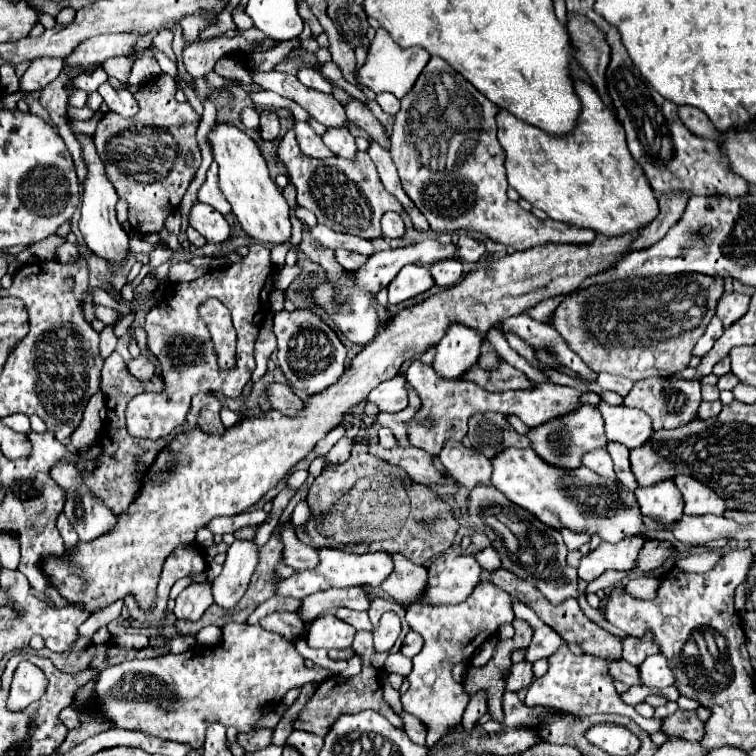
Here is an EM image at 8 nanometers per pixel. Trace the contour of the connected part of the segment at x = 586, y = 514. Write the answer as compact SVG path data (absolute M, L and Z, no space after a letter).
M508 448L492 458L492 484L504 496L532 512L540 522L552 528L570 528L574 532L600 534L606 542L620 542L636 534L670 540L668 532L652 532L640 520L640 508L632 490L624 490L612 480L604 480L586 466L576 470L562 470L546 464L532 448Z

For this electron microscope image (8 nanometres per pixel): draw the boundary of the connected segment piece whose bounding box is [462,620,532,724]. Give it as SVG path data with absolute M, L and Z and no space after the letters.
M514 620L512 626L516 626L516 636L512 640L500 640L496 644L494 656L490 658L490 662L482 668L476 666L468 666L462 686L466 690L468 696L474 696L478 692L486 692L486 700L488 700L488 714L492 716L494 722L504 722L504 712L502 712L502 696L504 696L504 686L506 686L506 678L512 670L512 650L516 648L524 648L526 644L530 644L532 638L532 628L520 620Z

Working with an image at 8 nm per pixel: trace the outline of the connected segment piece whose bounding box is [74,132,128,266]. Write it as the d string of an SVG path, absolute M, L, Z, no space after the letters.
M74 132L76 140L82 146L82 158L86 164L86 178L82 182L82 218L80 218L80 232L84 236L86 246L106 258L112 266L118 266L122 262L126 262L126 252L128 252L128 234L126 230L118 224L116 220L116 202L118 202L118 194L112 186L112 182L108 182L106 170L104 170L104 162L100 162L100 156L96 154L96 146L94 146L94 138L88 134L78 134Z

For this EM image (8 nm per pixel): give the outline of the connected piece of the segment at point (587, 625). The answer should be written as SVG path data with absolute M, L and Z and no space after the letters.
M504 568L494 570L494 572L490 574L490 578L492 578L492 582L494 582L496 586L504 588L504 590L510 592L514 598L520 598L520 602L524 602L526 606L530 606L530 608L538 614L538 618L540 618L544 624L548 624L550 628L554 628L554 630L564 638L564 642L568 642L568 644L574 642L574 644L578 644L586 654L600 656L600 658L620 658L620 656L622 656L622 642L620 642L620 638L614 636L614 634L610 634L610 632L606 632L606 630L600 628L598 624L594 624L590 618L586 618L584 612L582 612L582 608L578 606L578 600L570 598L570 600L566 600L566 602L560 604L560 606L552 606L552 604L538 592L536 586L532 586L532 584L520 580L516 574L510 574L510 572L504 570Z

